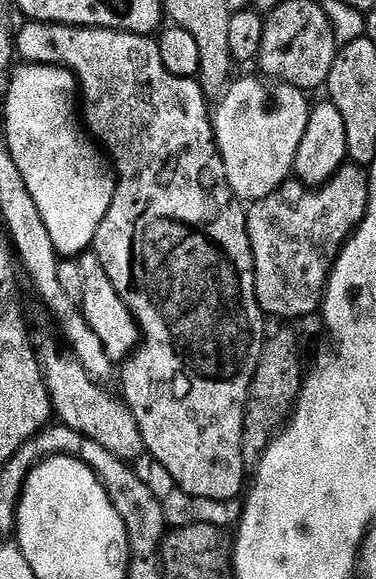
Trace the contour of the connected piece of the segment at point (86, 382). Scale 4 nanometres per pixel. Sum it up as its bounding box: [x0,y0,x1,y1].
[40,346,144,459]

